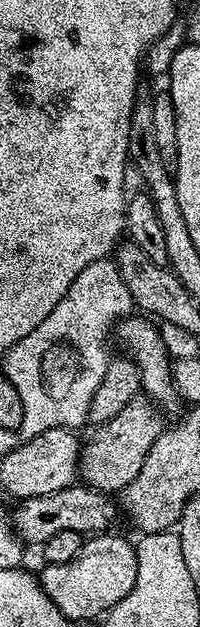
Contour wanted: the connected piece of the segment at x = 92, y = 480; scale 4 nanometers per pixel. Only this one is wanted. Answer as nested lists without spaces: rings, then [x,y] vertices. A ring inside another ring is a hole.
[[[147,397],[131,399],[104,424],[97,425],[90,440],[81,447],[79,479],[105,494],[122,492],[138,476],[147,454],[164,429],[159,409]]]

